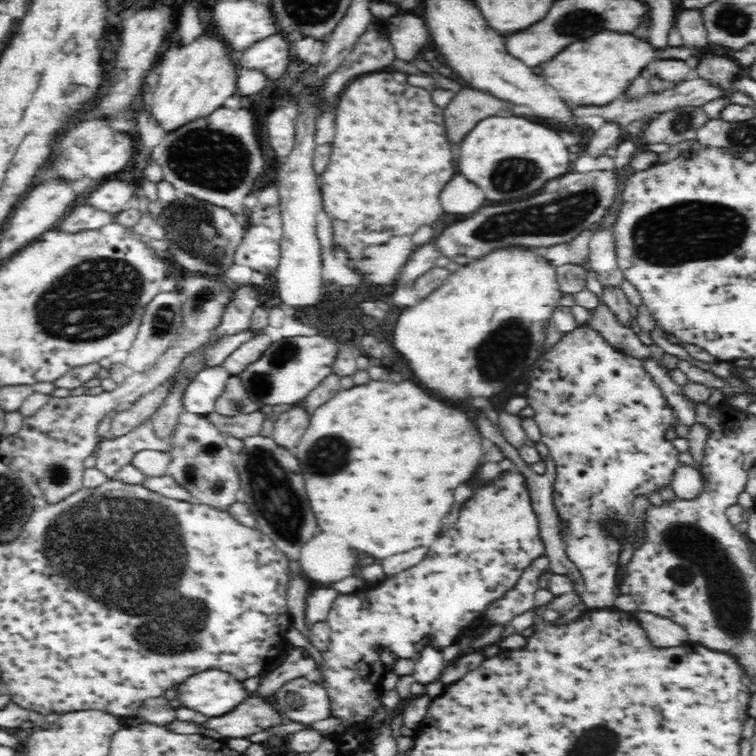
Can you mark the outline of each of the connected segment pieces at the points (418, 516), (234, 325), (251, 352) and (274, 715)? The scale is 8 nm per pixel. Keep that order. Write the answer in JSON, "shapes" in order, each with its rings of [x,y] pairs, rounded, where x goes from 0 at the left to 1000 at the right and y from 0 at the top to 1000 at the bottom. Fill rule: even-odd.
{"shapes":[[[[489,503],[481,511],[468,511],[463,516],[452,516],[442,526],[437,528],[431,534],[422,537],[413,548],[407,566],[397,579],[393,590],[392,604],[396,608],[397,622],[401,627],[403,651],[406,652],[413,679],[421,688],[421,696],[426,704],[442,704],[450,709],[463,709],[466,725],[484,730],[495,738],[513,738],[519,733],[529,733],[537,728],[545,728],[550,722],[569,722],[582,704],[582,690],[585,685],[598,675],[601,667],[601,648],[616,638],[619,632],[624,632],[624,627],[630,624],[630,619],[638,611],[640,603],[640,590],[638,590],[638,579],[635,571],[630,569],[630,563],[624,561],[624,556],[608,545],[606,540],[595,540],[587,537],[587,532],[566,524],[558,513],[553,513],[545,505],[529,505],[529,508],[519,508],[519,505],[495,505]]],[[[333,376],[317,380],[308,386],[308,396],[300,405],[292,430],[287,434],[287,448],[299,442],[315,442],[332,430],[333,417],[339,406],[344,403],[341,392],[332,393],[332,385],[341,386],[343,380]]],[[[344,440],[341,444],[333,447],[333,450],[321,452],[299,474],[294,484],[306,497],[313,497],[331,481],[347,474],[358,454],[360,450],[352,440]]],[[[336,919],[294,950],[278,950],[275,955],[270,955],[270,963],[294,971],[299,981],[308,981],[376,955],[376,948],[361,930]]]]}

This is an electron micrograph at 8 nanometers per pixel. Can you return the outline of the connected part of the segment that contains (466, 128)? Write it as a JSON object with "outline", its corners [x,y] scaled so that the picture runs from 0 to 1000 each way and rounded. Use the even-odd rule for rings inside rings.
{"outline":[[[611,119],[601,127],[601,132],[587,143],[590,156],[590,177],[595,188],[606,190],[635,159],[646,153],[656,153],[664,146],[675,146],[669,135],[659,135],[659,130],[648,124],[638,124],[632,119]],[[614,177],[614,180],[601,180]]]}

